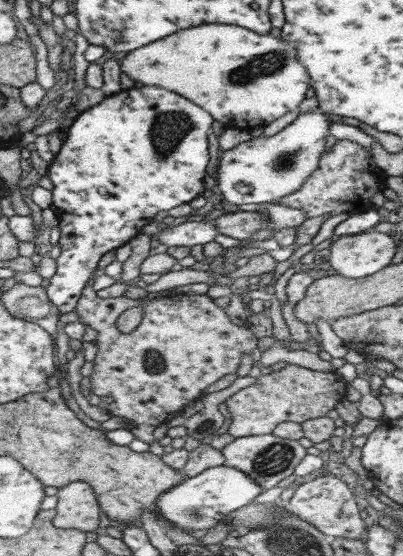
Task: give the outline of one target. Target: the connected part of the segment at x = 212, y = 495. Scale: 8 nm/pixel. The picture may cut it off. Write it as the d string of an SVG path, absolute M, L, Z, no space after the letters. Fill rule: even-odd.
M226 465L211 467L202 471L200 475L187 477L176 487L162 493L158 497L156 512L162 516L162 519L174 522L176 527L208 531L217 523L229 519L232 512L254 501L262 492L262 486L252 476L248 476L244 470Z

